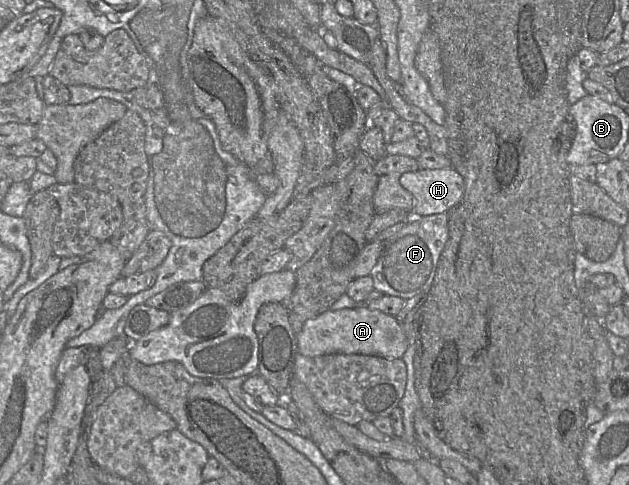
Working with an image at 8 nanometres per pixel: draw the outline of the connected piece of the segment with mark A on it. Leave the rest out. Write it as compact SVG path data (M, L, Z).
M360 305L356 308L328 310L317 317L309 319L296 335L296 339L299 354L308 357L328 354L361 354L388 359L399 359L403 357L408 347L406 334L395 319L395 316L385 314L378 310L371 310L366 305Z

